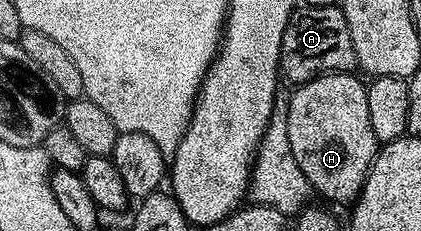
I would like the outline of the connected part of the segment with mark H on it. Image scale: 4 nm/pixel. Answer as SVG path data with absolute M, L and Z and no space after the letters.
M347 72L316 76L300 85L287 103L287 139L291 142L291 154L295 154L295 162L299 162L299 170L303 170L316 191L318 188L327 199L338 200L346 205L360 196L361 187L369 177L369 167L379 151L375 130L371 130L371 110L367 110L367 88L355 77Z

